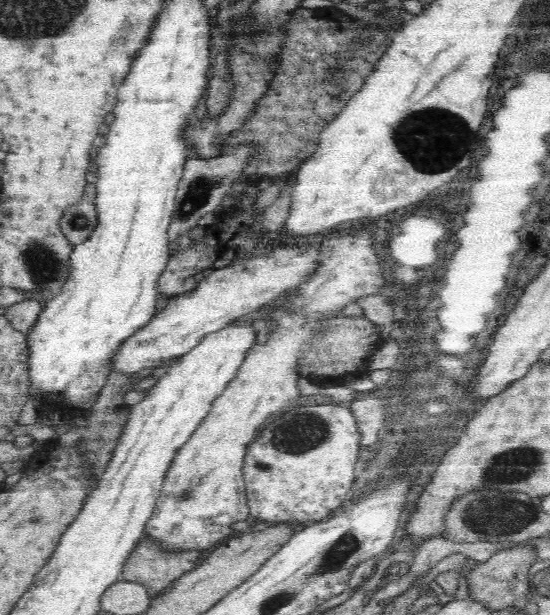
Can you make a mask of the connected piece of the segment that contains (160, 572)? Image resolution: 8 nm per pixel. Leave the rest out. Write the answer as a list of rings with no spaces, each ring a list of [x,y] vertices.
[[[145,535],[138,541],[123,567],[121,580],[140,584],[147,594],[154,599],[162,590],[172,586],[178,578],[195,570],[200,562],[200,551],[196,549],[162,549],[158,541]]]

